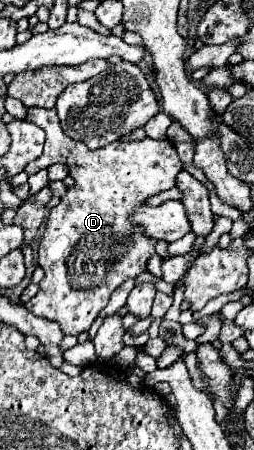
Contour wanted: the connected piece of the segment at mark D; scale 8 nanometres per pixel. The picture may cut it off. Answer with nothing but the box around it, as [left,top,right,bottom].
[25,110,181,336]

